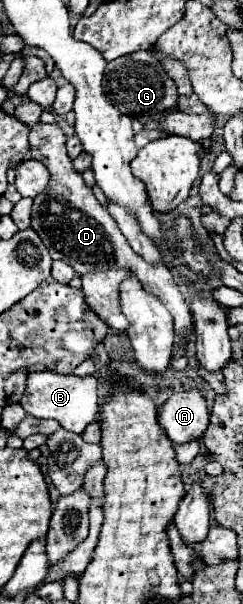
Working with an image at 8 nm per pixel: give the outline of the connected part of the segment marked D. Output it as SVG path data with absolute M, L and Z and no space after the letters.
M35 123L35 125L31 125L31 133L29 133L31 155L33 155L33 159L41 161L49 169L49 173L51 173L49 187L41 195L37 195L33 199L33 207L31 207L31 227L33 227L33 231L37 231L37 235L41 235L41 239L43 239L43 243L49 249L49 253L51 253L53 259L61 259L61 261L69 263L79 275L85 275L89 271L99 271L99 269L133 269L137 273L139 281L143 283L145 291L149 291L155 297L159 297L161 303L173 315L173 319L175 319L175 335L177 337L189 337L191 335L191 313L189 313L189 307L185 305L181 289L173 281L171 271L163 263L155 263L155 265L147 263L145 259L141 259L141 255L137 255L129 247L129 241L123 237L123 233L117 227L117 221L95 199L91 187L85 185L81 173L73 171L73 161L67 155L65 141L67 141L67 137L65 137L65 133L63 133L63 129L59 125L47 125L47 123Z

